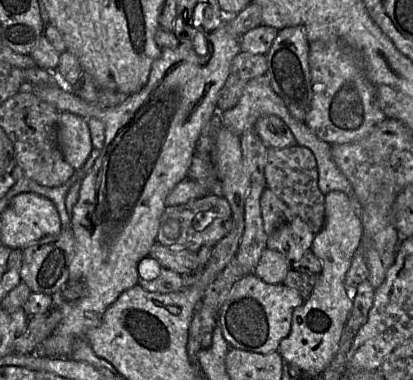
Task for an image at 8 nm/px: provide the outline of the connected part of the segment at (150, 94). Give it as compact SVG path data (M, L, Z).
M225 21L217 29L207 34L209 53L206 57L202 57L196 53L192 45L192 42L179 43L178 47L174 49L162 48L160 57L157 60L155 60L151 66L150 74L146 85L137 93L129 95L128 98L125 101L123 101L120 105L108 109L102 109L83 101L72 92L73 86L67 83L63 83L63 81L59 79L59 77L58 83L60 83L60 85L34 85L32 87L33 94L35 94L38 98L45 101L46 103L55 107L59 112L70 112L79 115L84 119L95 117L100 119L105 125L105 142L103 148L101 149L101 153L95 161L94 165L91 167L89 172L81 181L79 197L75 206L73 207L72 217L70 219L71 231L74 236L75 245L74 257L69 266L69 278L66 284L57 293L51 295L53 299L53 305L59 308L59 310L62 313L62 318L61 321L54 328L52 333L39 345L37 355L44 355L50 358L68 358L68 356L73 351L73 345L79 339L86 339L86 333L89 329L96 328L101 325L104 313L107 310L107 308L113 302L115 302L116 299L124 291L138 284L138 266L144 258L149 256L151 248L157 242L157 234L160 226L161 217L166 208L165 200L172 191L172 189L180 181L187 178L188 169L192 162L192 157L194 154L194 149L197 140L199 139L201 133L205 129L208 129L208 124L210 124L210 121L213 118L213 116L218 113L218 93L223 87L228 77L232 60L241 51L239 41L241 37L236 37L230 34L226 29L226 23L227 21Z

